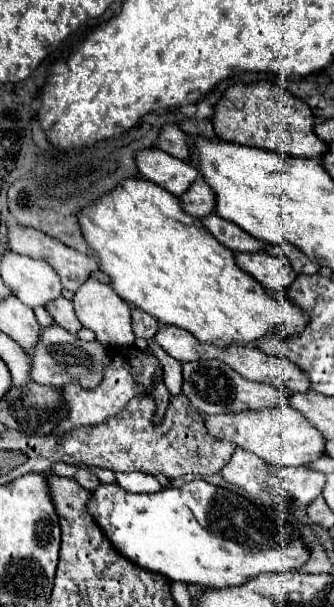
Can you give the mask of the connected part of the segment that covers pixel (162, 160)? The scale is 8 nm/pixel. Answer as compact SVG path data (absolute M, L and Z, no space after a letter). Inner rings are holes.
M145 149L137 153L137 167L147 181L153 181L173 195L183 195L197 179L197 169L161 149Z

